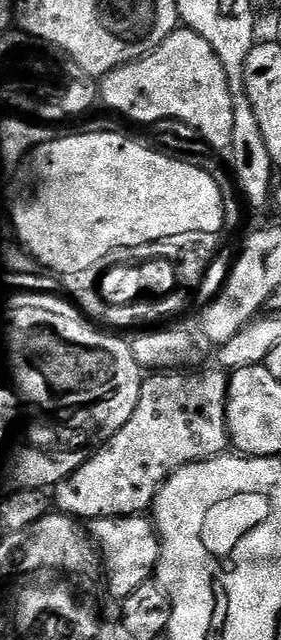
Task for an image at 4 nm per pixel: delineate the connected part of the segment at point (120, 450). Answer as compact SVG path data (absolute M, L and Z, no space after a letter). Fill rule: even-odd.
M210 368L199 376L190 375L194 374L174 370L143 379L142 400L132 418L109 437L110 444L95 456L87 455L84 466L53 489L52 500L61 515L93 522L145 513L174 472L185 464L223 455L231 447L226 421L227 373Z

